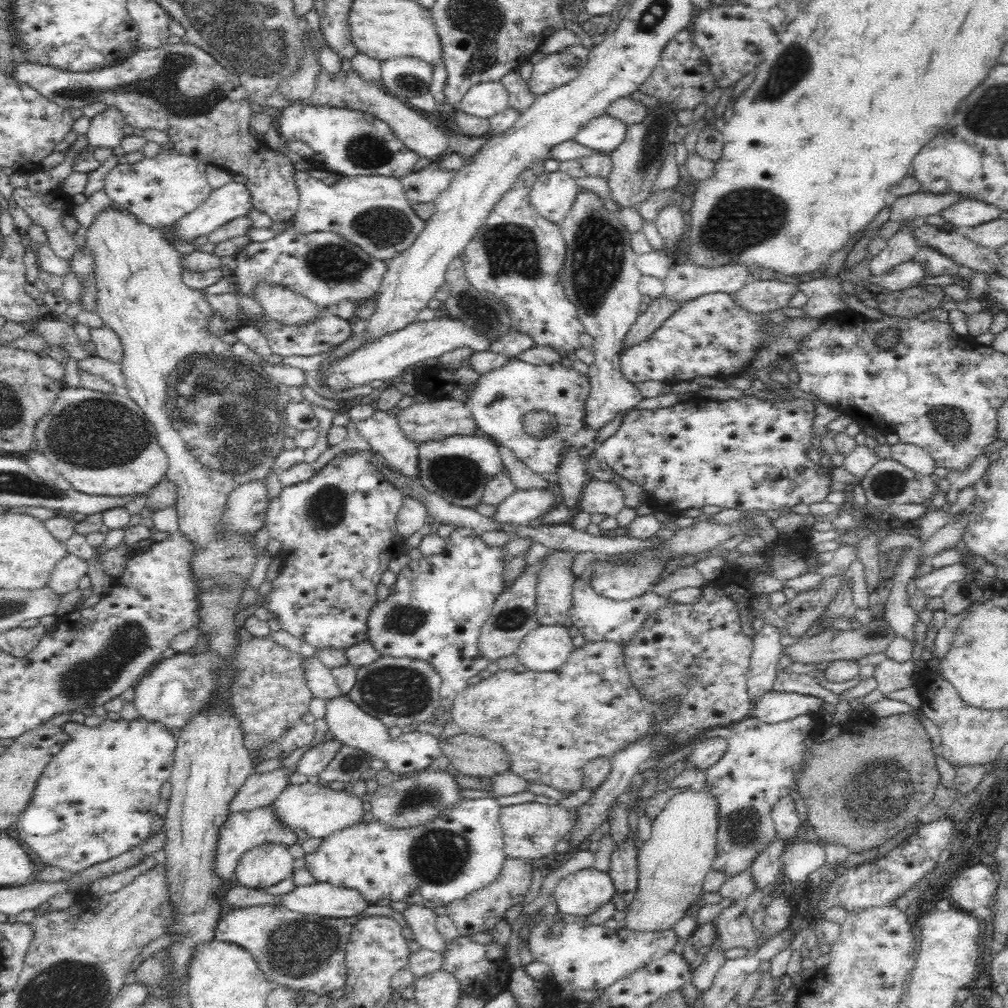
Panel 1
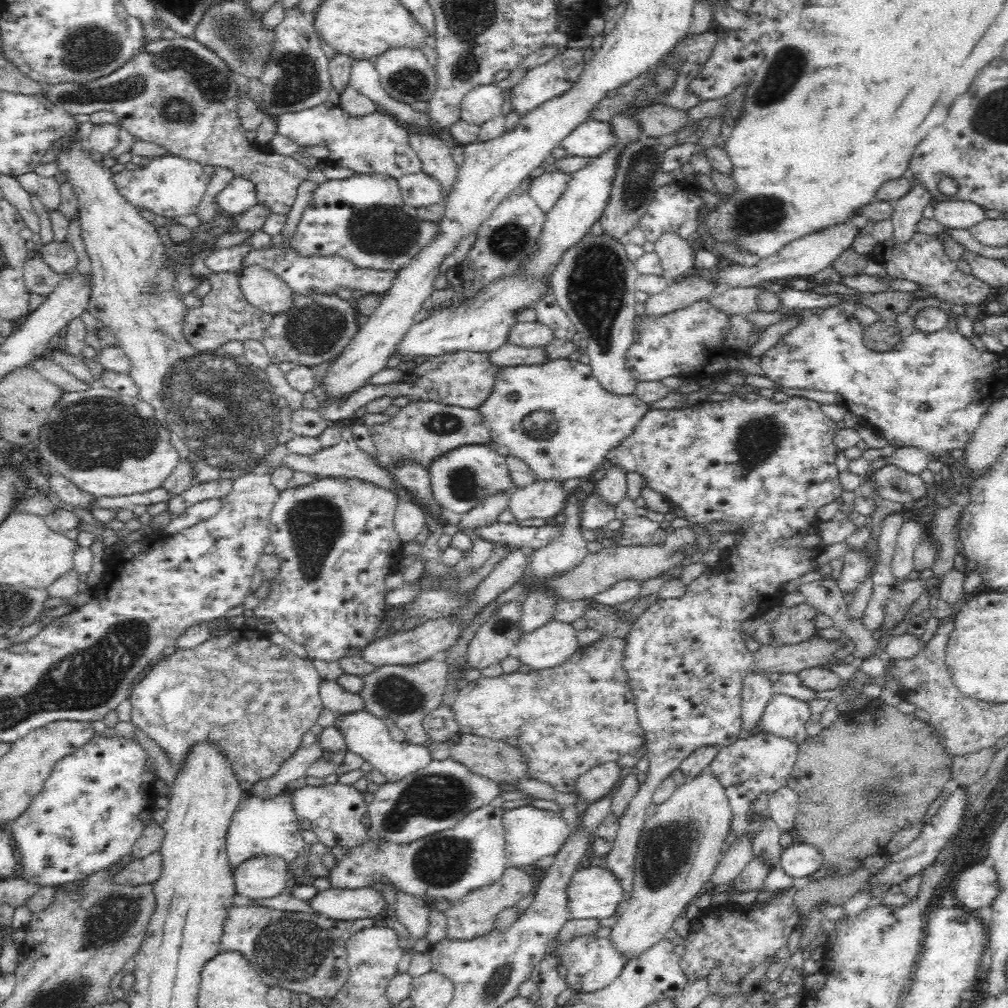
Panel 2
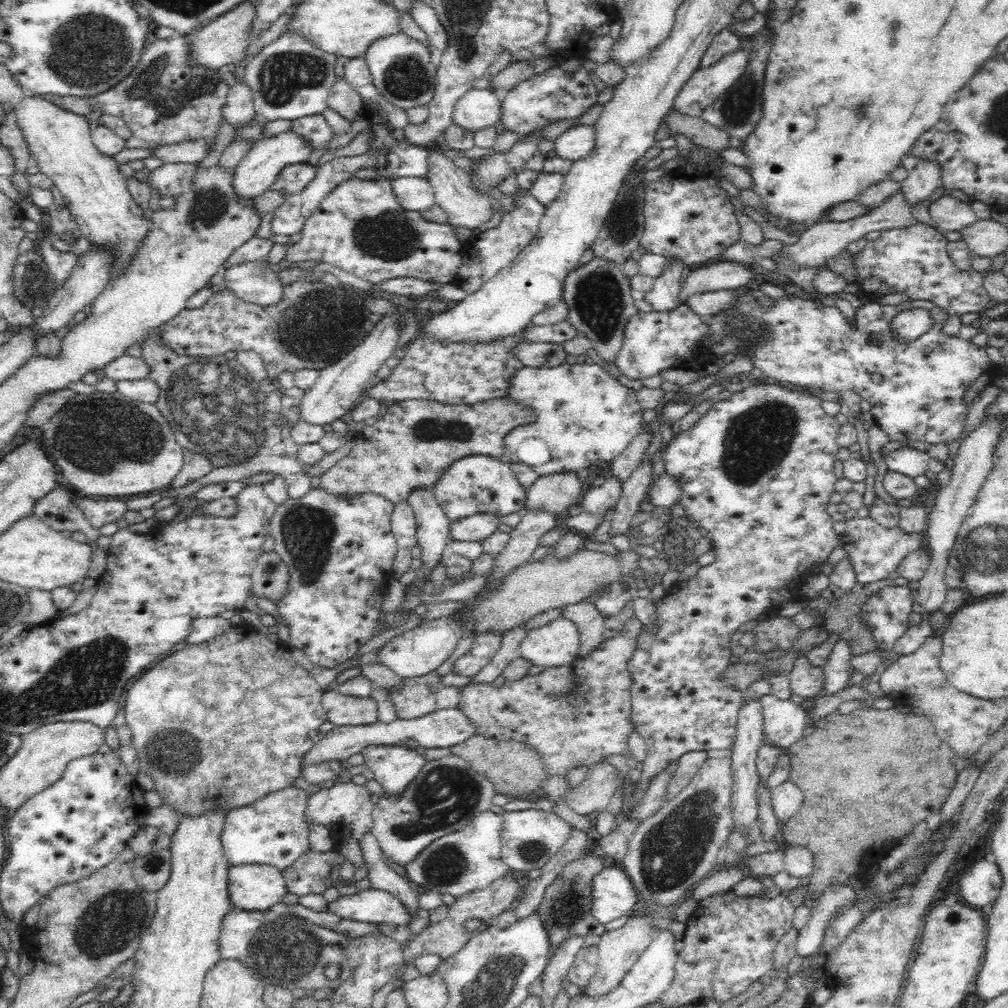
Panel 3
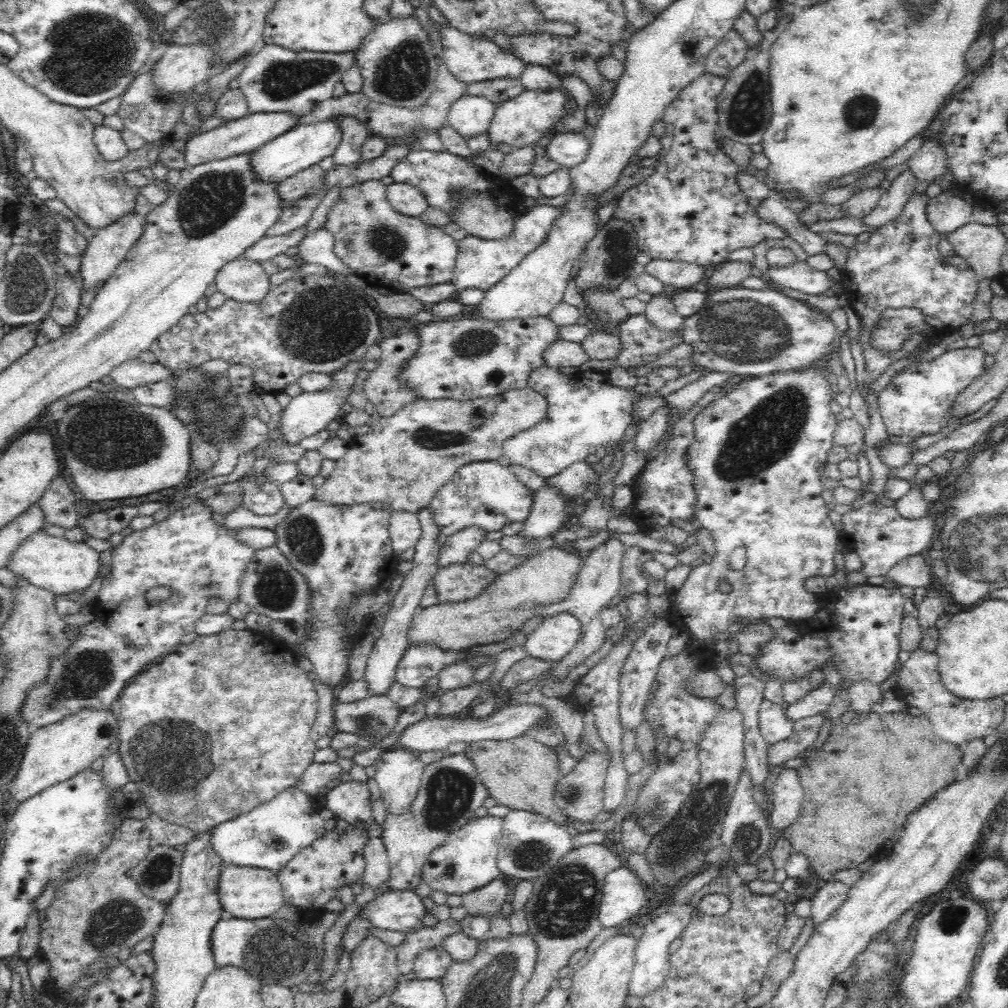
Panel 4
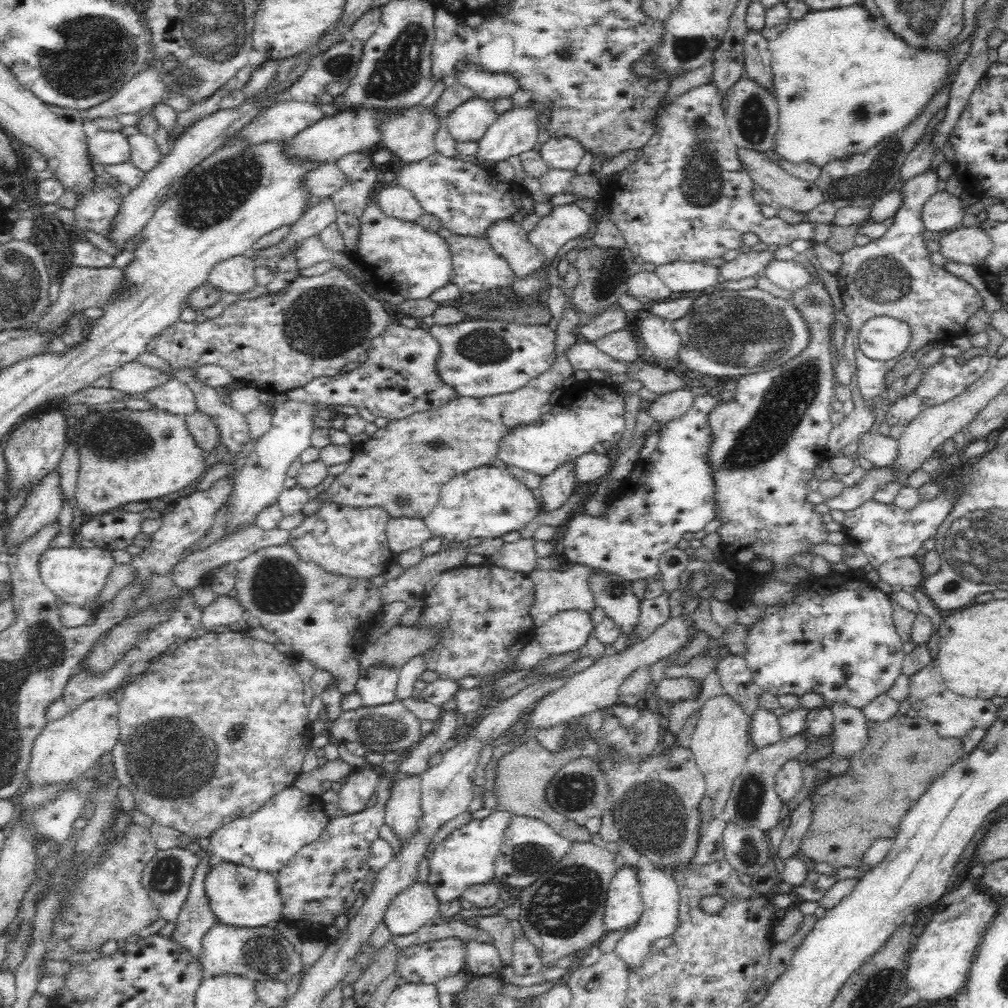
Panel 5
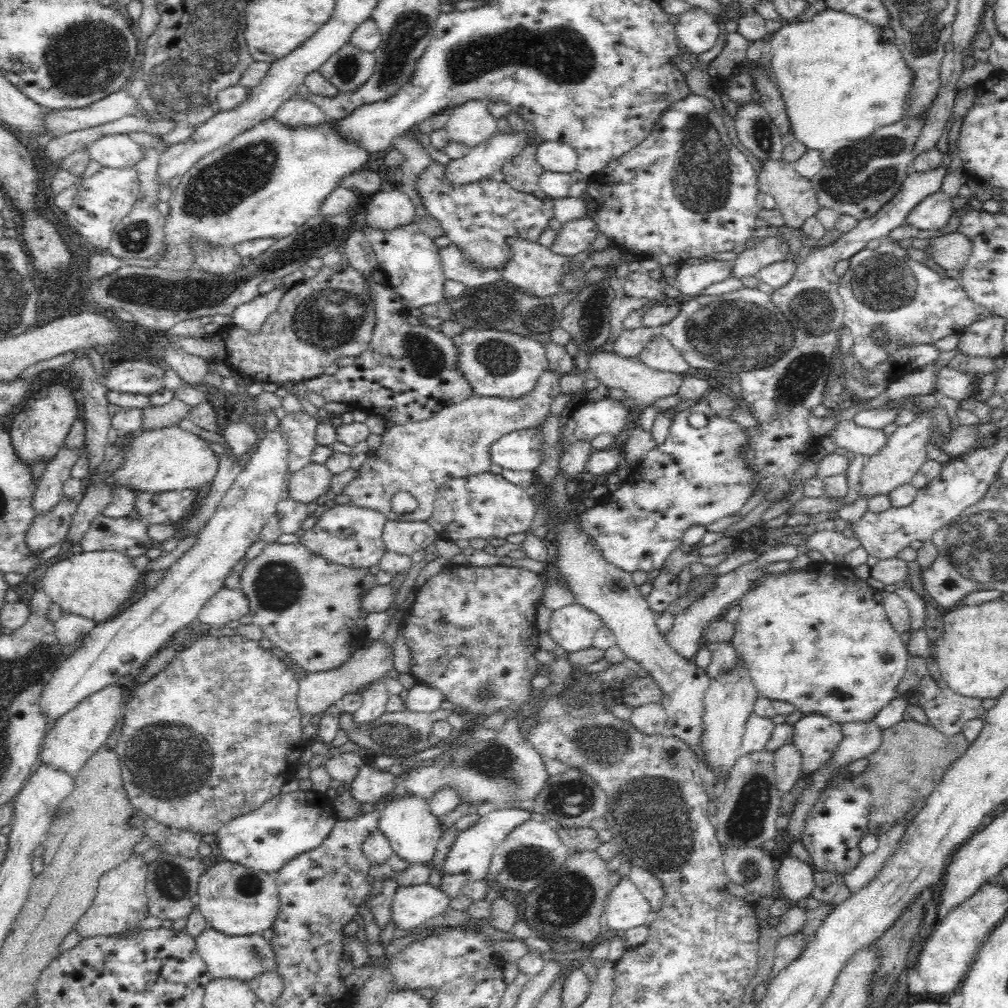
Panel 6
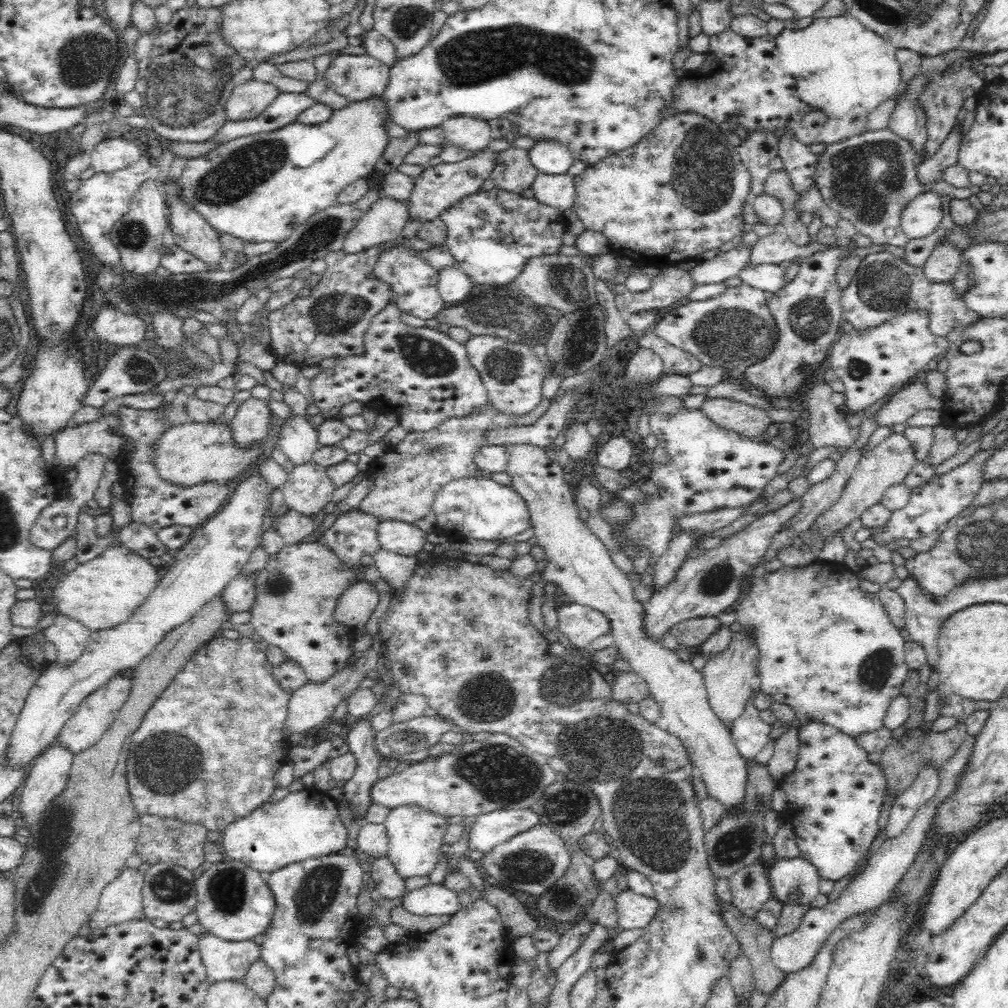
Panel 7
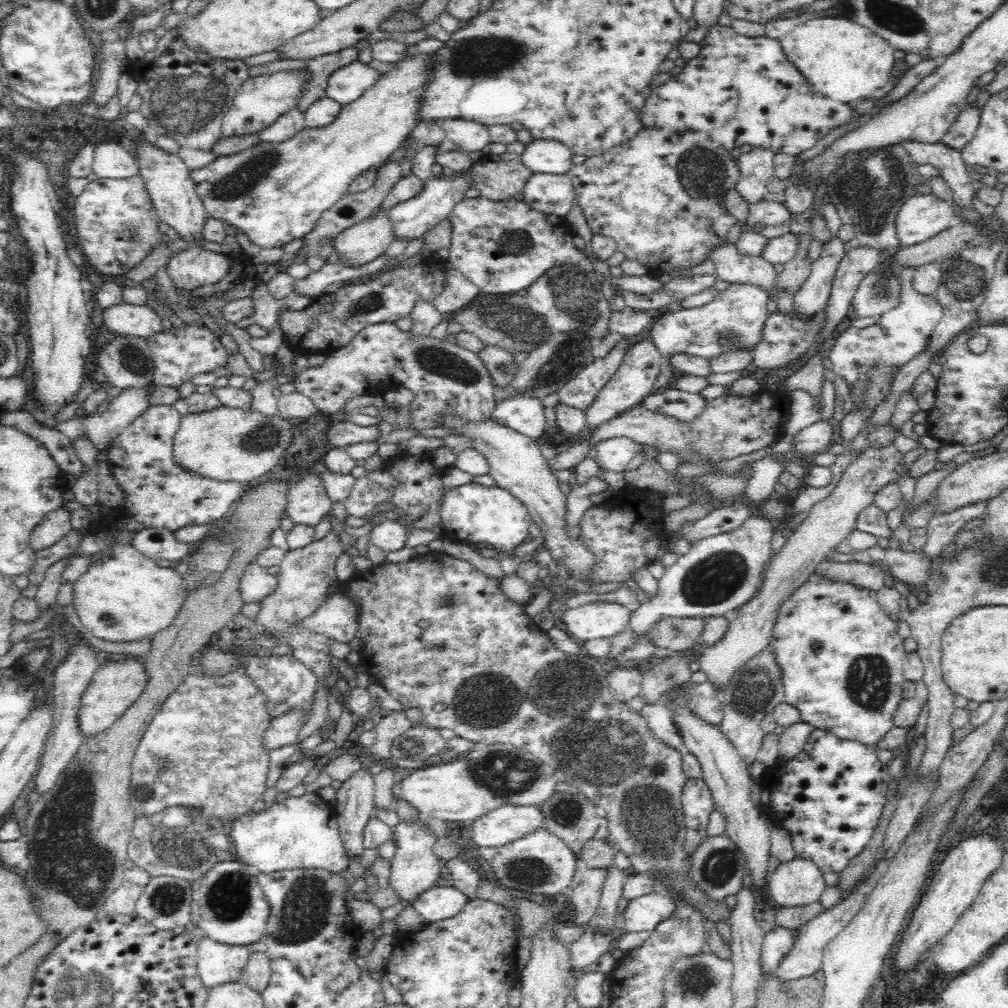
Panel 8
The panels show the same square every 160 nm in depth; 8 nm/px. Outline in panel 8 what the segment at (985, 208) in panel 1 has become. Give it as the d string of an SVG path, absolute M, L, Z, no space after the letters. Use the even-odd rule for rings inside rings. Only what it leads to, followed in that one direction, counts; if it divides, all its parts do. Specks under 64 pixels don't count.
M932 194L910 196L896 218L896 231L902 247L913 246L950 226L959 224L953 202L945 202Z

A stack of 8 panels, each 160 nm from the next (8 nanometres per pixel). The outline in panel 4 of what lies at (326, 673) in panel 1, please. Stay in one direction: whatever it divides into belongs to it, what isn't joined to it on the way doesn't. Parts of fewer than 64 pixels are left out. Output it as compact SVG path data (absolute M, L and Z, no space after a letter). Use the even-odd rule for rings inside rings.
M370 694L367 698L346 703L335 700L332 708L334 728L340 732L350 732L368 738L388 738L396 726L401 710L386 695Z

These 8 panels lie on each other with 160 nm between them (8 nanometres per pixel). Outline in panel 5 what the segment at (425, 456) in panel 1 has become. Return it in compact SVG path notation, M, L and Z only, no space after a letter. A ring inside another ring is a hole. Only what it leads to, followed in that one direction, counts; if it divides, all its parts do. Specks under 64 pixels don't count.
M491 464L457 474L439 492L439 502L423 518L428 530L441 540L462 542L468 538L500 538L512 530L522 530L539 512L533 491L508 469Z

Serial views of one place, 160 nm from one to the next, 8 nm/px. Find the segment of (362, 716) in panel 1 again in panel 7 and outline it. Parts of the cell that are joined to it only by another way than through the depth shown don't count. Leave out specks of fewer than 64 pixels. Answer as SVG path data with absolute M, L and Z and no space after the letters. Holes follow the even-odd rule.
M404 804L389 810L382 822L389 840L387 857L403 879L410 876L430 875L438 860L448 821L445 816L434 814L416 804Z

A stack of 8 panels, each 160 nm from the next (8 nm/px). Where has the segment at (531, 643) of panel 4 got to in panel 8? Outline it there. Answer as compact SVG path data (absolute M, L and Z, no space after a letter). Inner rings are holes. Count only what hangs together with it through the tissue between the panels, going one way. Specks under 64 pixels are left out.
M596 601L564 608L562 622L572 639L589 641L619 634L627 628L630 614L628 607L615 601Z

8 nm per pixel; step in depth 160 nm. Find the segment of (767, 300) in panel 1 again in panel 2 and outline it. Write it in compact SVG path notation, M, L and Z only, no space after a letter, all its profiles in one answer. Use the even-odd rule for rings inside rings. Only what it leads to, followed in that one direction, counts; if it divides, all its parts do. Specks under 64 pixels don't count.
M762 286L730 287L724 294L710 298L710 303L728 316L753 314L760 311L758 296L766 290Z

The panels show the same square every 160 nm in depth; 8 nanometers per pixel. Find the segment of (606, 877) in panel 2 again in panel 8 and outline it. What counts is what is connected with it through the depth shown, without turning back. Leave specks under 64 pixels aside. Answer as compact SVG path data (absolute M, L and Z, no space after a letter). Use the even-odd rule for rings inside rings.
M661 890L628 900L624 909L625 930L628 932L652 931L663 919L674 912L672 897Z

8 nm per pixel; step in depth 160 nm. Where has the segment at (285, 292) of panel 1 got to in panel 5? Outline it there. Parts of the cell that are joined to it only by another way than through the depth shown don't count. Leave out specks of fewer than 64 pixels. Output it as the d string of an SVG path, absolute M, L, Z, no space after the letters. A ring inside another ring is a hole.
M248 254L238 255L219 262L208 275L208 284L214 285L223 293L242 295L254 291L258 284L254 269L258 263Z

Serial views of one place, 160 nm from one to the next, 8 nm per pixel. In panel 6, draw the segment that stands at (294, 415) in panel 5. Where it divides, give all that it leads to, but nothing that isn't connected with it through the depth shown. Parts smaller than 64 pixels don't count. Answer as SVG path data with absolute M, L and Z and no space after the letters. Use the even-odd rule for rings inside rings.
M279 425L273 430L266 430L266 436L257 443L244 469L236 476L230 490L218 504L216 512L196 535L196 542L188 552L170 566L166 576L152 590L142 594L138 600L132 602L112 619L92 627L84 638L82 646L66 657L66 660L62 660L62 666L56 670L54 678L42 691L42 713L48 715L50 725L90 694L109 685L121 684L131 671L142 667L168 640L168 636L172 636L176 630L197 618L202 606L224 587L224 578L228 576L232 566L240 562L246 548L253 542L260 541L260 530L268 522L270 515L275 513L276 505L282 499L282 491L286 488L289 479L287 458L290 443Z

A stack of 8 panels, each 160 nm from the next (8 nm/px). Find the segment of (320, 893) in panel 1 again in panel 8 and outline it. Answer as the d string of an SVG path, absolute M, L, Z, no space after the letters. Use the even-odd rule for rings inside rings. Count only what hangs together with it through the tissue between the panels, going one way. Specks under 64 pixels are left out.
M434 885L418 894L410 904L420 917L434 923L453 918L468 901L468 897L454 886Z

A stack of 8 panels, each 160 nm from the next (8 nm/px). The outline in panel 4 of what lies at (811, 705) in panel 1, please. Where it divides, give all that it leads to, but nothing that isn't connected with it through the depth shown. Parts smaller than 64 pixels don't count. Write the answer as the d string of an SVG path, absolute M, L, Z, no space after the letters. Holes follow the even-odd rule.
M763 699L759 707L760 734L769 745L785 741L793 733L795 722L786 717L786 710L781 705Z

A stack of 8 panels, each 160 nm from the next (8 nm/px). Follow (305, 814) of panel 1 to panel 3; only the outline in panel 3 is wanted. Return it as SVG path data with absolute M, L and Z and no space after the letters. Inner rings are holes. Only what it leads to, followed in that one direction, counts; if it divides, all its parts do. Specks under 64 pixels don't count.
M346 782L346 784L335 783L331 788L318 790L308 796L306 800L306 815L315 824L328 827L330 830L340 830L344 838L355 838L359 841L372 826L372 808L374 804L370 801L370 792L365 786Z

